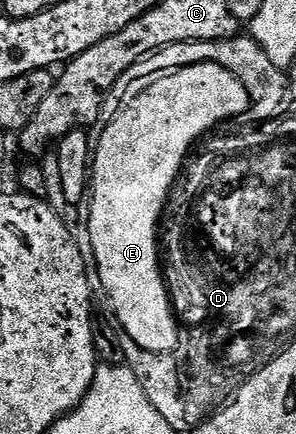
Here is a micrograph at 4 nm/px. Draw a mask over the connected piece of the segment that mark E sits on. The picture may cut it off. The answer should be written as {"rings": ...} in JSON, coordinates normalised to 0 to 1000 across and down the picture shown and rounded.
{"rings":[[[723,145],[666,147],[551,173],[486,203],[449,233],[449,247],[426,256],[419,249],[382,267],[372,283],[351,286],[355,304],[345,306],[341,323],[324,323],[321,329],[307,369],[307,456],[297,461],[301,569],[328,604],[341,661],[368,677],[368,698],[395,724],[389,747],[409,774],[432,776],[476,813],[551,823],[584,804],[591,763],[598,772],[611,772],[591,721],[584,740],[571,730],[544,647],[524,620],[517,578],[517,523],[530,486],[544,486],[544,459],[557,459],[557,431],[571,431],[571,412],[584,412],[584,394],[598,394],[598,366],[611,366],[625,329],[659,318],[682,302],[679,293],[706,293],[720,274],[747,274],[747,265],[787,265],[787,256],[838,258],[845,242],[834,205],[821,205],[821,196],[807,196],[801,180],[767,168],[767,159]]]}

